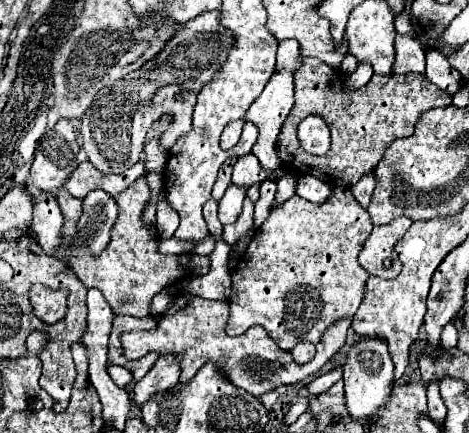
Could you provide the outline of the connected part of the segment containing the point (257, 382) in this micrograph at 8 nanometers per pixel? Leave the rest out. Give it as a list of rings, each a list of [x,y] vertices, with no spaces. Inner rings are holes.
[[[183,290],[173,298],[169,308],[157,318],[155,328],[123,334],[125,356],[139,358],[139,356],[145,356],[147,352],[157,352],[159,356],[167,356],[171,352],[181,364],[179,384],[189,382],[203,364],[213,362],[217,366],[217,370],[227,378],[227,382],[231,382],[233,386],[249,392],[253,396],[259,396],[263,392],[275,390],[279,384],[303,382],[311,374],[319,372],[321,366],[345,344],[345,336],[351,326],[351,320],[337,322],[337,326],[329,326],[329,330],[317,344],[315,358],[307,364],[297,364],[293,360],[291,352],[281,350],[273,342],[273,338],[265,332],[265,328],[261,328],[261,326],[247,330],[243,336],[235,336],[235,338],[227,336],[225,334],[227,320],[229,320],[229,302],[205,300],[201,296],[195,296],[187,290]],[[263,372],[269,372],[269,374],[263,376]]]

